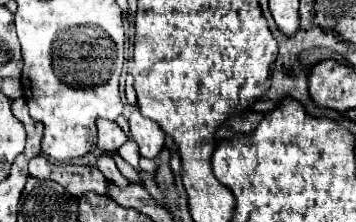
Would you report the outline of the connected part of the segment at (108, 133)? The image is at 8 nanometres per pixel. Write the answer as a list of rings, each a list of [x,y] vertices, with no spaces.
[[[98,120],[98,148],[100,150],[118,150],[126,142],[126,134],[116,122]]]

